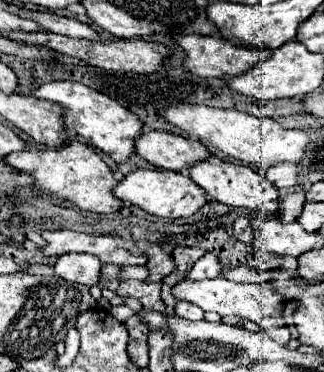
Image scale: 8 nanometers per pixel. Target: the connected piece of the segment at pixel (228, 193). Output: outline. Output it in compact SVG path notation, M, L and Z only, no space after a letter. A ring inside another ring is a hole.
M207 159L207 161L191 165L189 177L199 187L203 187L211 199L225 203L225 205L231 205L231 207L242 207L251 209L251 211L261 209L261 211L269 211L269 213L275 213L277 207L279 207L277 187L263 173L257 173L251 167L227 163L227 161L221 161L221 159Z

